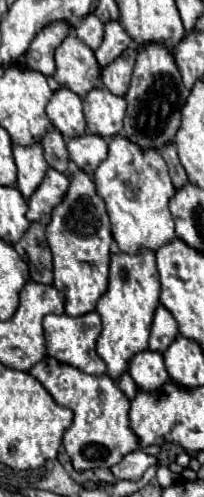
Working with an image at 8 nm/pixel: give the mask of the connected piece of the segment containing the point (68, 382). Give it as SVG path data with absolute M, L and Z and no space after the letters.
M46 356L42 362L30 368L30 374L42 382L42 386L60 406L74 412L74 420L64 432L64 448L76 470L110 468L120 462L122 456L134 452L140 446L138 436L130 428L130 400L110 376L84 374L82 370L62 364L52 356Z

